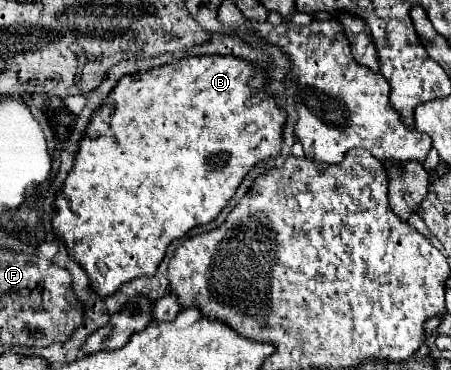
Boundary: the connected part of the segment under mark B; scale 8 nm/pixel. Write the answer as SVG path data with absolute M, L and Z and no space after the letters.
M205 55L205 57L185 57L175 63L163 65L159 69L149 69L149 71L139 71L129 77L121 77L117 85L111 89L109 97L105 103L93 113L91 123L85 129L83 139L79 141L79 149L75 155L73 169L69 171L63 189L59 191L59 197L55 199L55 209L53 209L53 233L59 243L67 247L69 257L87 271L89 275L89 287L95 295L99 297L109 297L113 295L123 283L145 277L145 275L155 275L159 263L165 257L165 251L171 241L183 237L187 231L193 227L211 223L221 209L229 203L229 199L235 195L241 179L247 175L247 171L257 165L259 161L267 157L277 157L281 151L281 129L285 123L285 109L275 105L273 97L269 97L263 91L263 75L255 71L255 67L243 59L235 57L223 57L223 55Z

